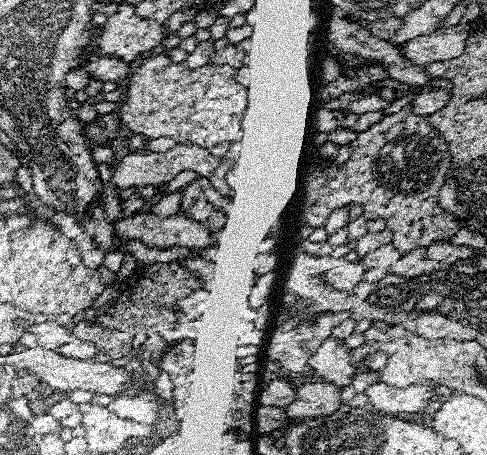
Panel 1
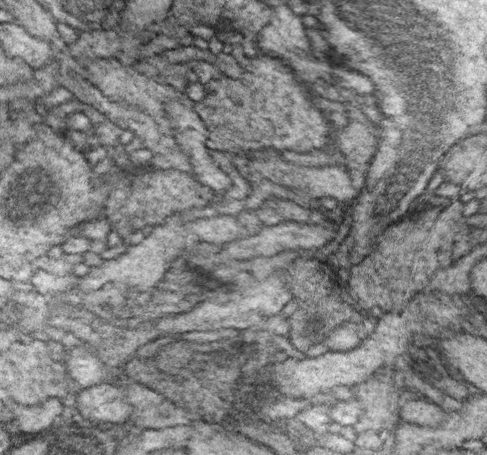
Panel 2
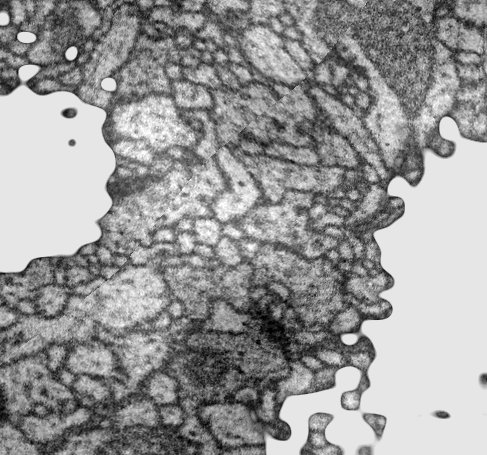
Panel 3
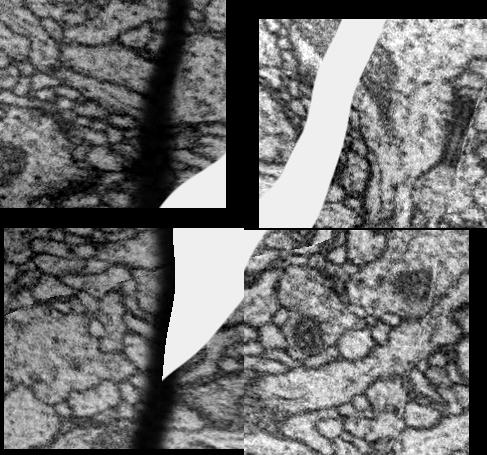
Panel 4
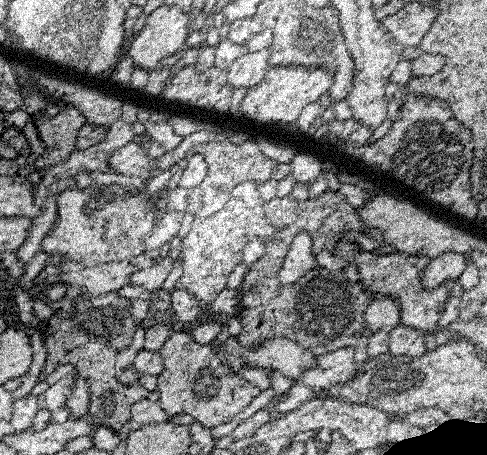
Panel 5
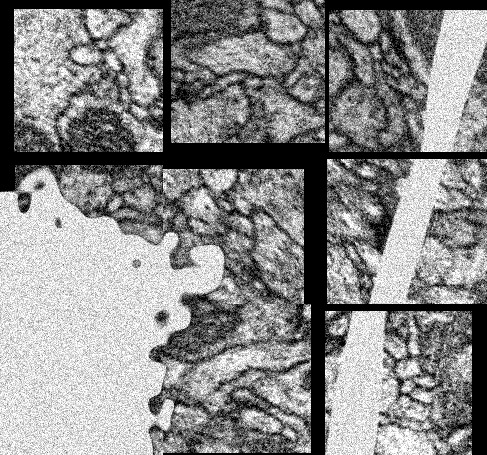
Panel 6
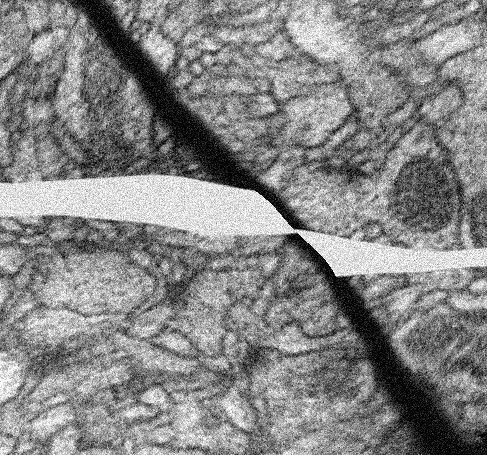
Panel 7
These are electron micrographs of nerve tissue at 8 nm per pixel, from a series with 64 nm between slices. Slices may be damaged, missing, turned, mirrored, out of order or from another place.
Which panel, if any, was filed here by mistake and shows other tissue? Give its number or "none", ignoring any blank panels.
none

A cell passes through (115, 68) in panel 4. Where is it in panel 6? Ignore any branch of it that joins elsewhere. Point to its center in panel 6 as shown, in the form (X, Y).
(243, 53)

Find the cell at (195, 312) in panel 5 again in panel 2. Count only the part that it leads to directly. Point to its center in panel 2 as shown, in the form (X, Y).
(342, 338)

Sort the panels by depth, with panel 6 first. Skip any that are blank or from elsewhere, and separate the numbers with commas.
6, 5, 3, 7, 1, 2, 4

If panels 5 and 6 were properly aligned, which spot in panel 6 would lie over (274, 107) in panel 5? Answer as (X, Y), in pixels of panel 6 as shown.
(244, 61)

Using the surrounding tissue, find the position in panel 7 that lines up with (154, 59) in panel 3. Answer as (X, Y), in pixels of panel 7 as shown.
(278, 69)

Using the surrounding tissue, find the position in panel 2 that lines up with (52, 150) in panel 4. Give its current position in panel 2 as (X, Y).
(75, 176)

